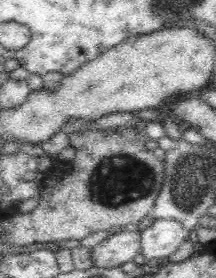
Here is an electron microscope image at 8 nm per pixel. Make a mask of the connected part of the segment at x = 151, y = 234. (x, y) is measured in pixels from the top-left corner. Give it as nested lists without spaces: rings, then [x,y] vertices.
[[[168,218],[155,220],[141,231],[141,253],[147,259],[162,259],[172,255],[186,240],[186,230]]]

